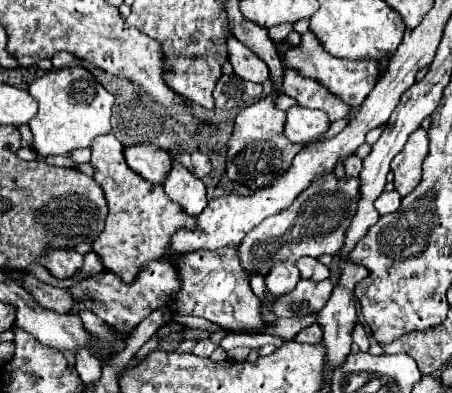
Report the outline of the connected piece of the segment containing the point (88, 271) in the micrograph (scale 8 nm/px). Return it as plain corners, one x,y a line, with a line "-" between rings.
86,252
84,254
86,260
82,264
82,272
78,272
78,276
72,276
72,280
76,278
86,278
86,276
94,276
94,274
100,274
104,272
104,264
102,264
102,258
96,254
96,252

